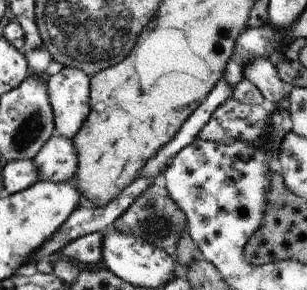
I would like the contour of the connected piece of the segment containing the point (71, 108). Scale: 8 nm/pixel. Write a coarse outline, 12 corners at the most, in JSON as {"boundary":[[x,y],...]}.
{"boundary":[[90,76],[48,77],[55,133],[74,139],[89,115]]}

